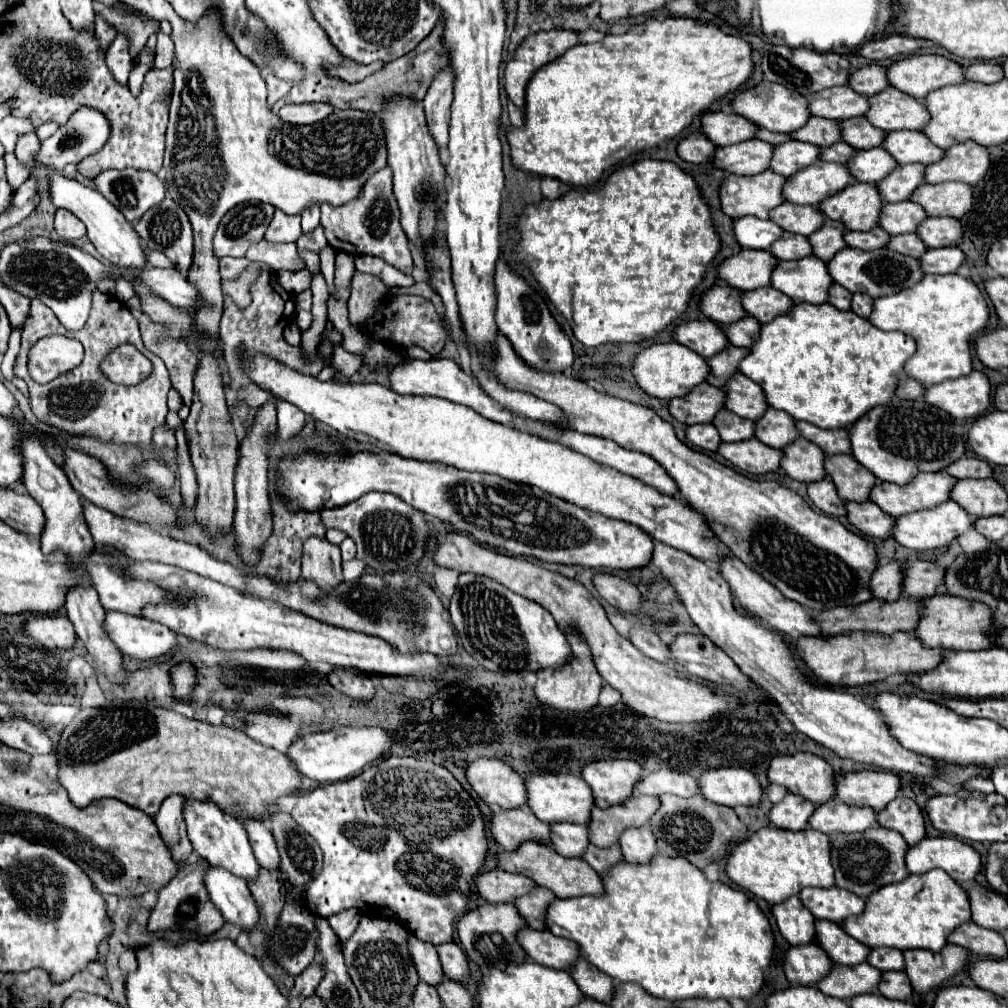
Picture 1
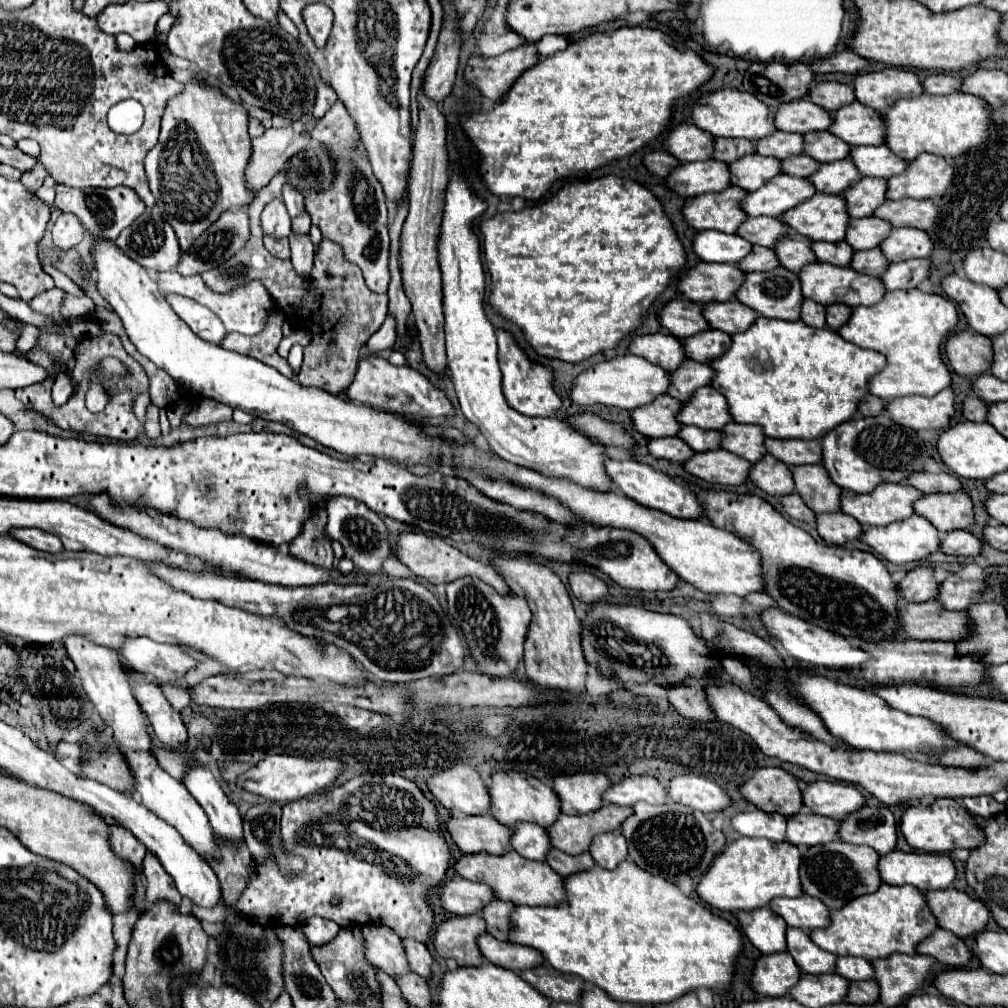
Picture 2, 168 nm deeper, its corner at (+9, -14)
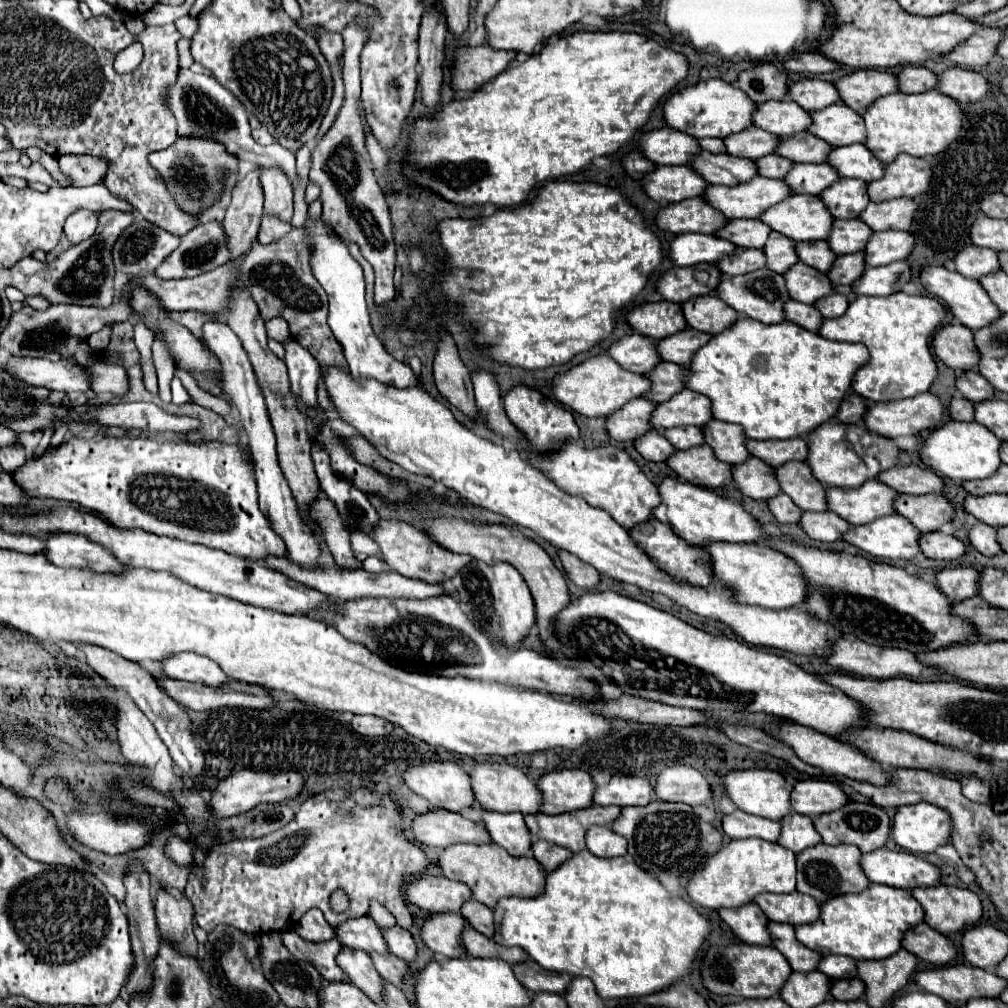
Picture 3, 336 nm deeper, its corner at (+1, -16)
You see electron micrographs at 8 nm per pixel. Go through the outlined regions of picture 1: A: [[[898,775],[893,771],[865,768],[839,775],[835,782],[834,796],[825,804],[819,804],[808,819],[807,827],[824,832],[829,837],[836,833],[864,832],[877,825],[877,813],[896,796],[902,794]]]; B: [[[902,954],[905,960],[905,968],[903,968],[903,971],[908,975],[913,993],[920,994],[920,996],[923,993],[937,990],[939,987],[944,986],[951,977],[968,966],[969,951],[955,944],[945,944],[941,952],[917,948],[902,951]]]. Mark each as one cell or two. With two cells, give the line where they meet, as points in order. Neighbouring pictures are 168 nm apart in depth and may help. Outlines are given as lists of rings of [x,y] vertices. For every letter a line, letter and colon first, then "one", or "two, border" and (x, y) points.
A: two, border (834, 800), (840, 800), (851, 806), (867, 806), (876, 813)
B: one

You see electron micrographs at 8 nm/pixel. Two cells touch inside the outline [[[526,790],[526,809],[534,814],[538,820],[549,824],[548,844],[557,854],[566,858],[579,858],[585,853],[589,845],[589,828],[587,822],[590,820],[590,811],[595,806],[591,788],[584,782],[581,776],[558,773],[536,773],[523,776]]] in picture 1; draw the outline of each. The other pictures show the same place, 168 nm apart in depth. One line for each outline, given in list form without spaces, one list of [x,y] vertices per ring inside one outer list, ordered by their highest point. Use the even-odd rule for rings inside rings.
[[[536,773],[523,776],[526,790],[526,809],[534,814],[538,820],[545,824],[572,823],[587,825],[590,820],[590,811],[595,806],[591,788],[584,782],[581,776],[558,773]]]
[[[572,823],[550,824],[548,844],[557,854],[566,858],[579,858],[589,845],[587,825]]]

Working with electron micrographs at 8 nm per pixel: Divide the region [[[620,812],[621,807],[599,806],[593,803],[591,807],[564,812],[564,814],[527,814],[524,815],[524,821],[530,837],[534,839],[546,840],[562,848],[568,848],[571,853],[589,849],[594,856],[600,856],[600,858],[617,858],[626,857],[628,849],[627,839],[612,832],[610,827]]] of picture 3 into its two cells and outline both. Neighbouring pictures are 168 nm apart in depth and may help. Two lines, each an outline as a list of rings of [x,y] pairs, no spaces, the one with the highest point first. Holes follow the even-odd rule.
[[[593,803],[591,807],[564,814],[527,814],[524,821],[530,837],[546,840],[574,853],[586,849],[585,833],[591,826],[610,827],[620,812],[621,807]]]
[[[591,826],[585,833],[585,844],[586,849],[600,858],[626,857],[628,849],[627,839],[607,826]]]

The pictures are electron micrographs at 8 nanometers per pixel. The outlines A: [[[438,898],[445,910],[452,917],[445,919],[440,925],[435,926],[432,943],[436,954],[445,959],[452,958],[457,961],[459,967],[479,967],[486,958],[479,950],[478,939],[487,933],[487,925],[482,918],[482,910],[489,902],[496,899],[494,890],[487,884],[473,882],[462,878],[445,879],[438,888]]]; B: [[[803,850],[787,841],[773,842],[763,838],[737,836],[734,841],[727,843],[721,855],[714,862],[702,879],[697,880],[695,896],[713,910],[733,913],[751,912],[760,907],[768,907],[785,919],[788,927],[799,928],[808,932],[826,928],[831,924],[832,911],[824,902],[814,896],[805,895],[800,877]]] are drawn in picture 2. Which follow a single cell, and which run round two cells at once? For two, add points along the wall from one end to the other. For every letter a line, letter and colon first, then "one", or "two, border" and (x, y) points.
A: two, border (480, 914), (455, 914), (453, 916)
B: two, border (804, 895), (775, 897), (768, 906)

